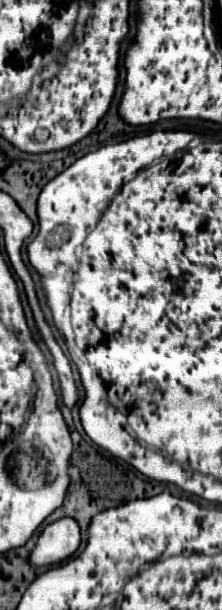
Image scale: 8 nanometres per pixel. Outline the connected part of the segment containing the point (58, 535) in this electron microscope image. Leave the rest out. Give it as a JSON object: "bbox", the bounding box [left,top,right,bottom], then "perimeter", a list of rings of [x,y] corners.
{"bbox":[31,517,81,567],"perimeter":[[[63,517],[45,527],[39,535],[37,545],[31,553],[31,563],[41,567],[49,563],[59,563],[71,557],[81,545],[81,529],[79,523],[71,517]]]}

